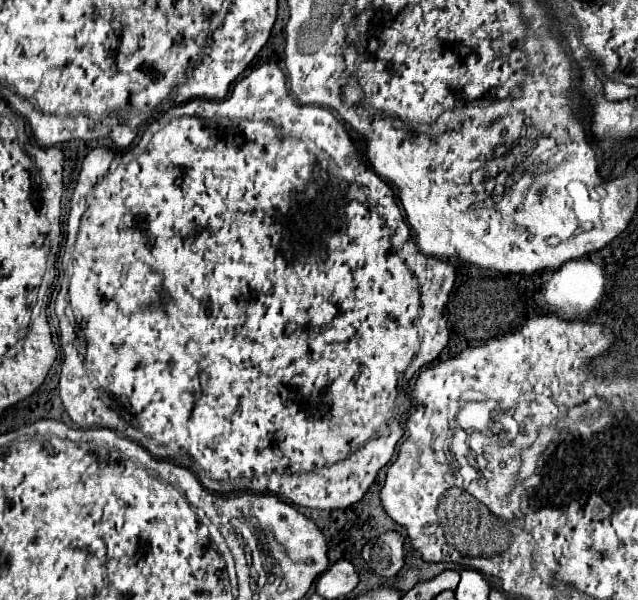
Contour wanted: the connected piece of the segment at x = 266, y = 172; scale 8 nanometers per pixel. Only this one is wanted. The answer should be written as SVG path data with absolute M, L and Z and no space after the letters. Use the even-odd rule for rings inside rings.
M265 63L257 69L253 69L247 77L239 79L233 85L231 93L227 95L227 99L220 101L192 99L187 103L172 106L147 127L136 145L133 144L125 150L113 151L108 146L90 150L82 163L77 183L73 187L67 223L67 239L64 247L65 261L62 262L63 275L60 281L59 295L57 295L54 303L54 311L60 328L59 339L63 353L65 353L59 375L59 397L65 405L65 411L69 413L73 423L83 427L83 429L99 427L99 425L109 427L117 433L123 433L131 441L141 443L153 457L169 459L175 465L181 465L181 467L185 465L187 469L191 469L197 475L197 479L201 481L203 487L217 491L217 493L263 491L263 493L273 493L281 499L291 499L291 503L301 505L301 507L311 507L311 509L345 509L345 507L357 503L365 495L369 485L375 481L377 471L391 459L391 455L395 451L395 443L404 434L404 429L400 426L400 418L398 418L400 414L397 409L397 401L403 399L403 395L407 393L407 377L405 375L407 375L409 367L413 367L413 359L417 359L417 355L421 355L421 363L427 365L433 359L437 359L437 355L443 351L443 347L449 341L445 305L447 305L449 293L451 293L453 283L455 283L455 267L449 261L443 261L439 257L429 257L429 255L419 253L419 249L417 249L417 245L415 245L415 241L409 233L409 225L405 223L405 219L403 219L403 215L397 207L393 189L377 173L373 173L365 165L363 155L357 153L357 147L355 147L351 135L347 133L347 129L337 121L337 117L329 109L315 107L315 105L299 105L299 103L291 101L287 87L285 87L285 75L275 63Z

